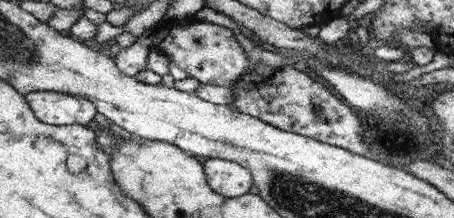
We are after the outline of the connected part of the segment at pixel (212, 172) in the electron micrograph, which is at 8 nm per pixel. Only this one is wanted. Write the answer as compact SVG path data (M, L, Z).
M219 158L204 159L203 163L209 186L218 194L233 199L250 190L250 170L241 163Z

